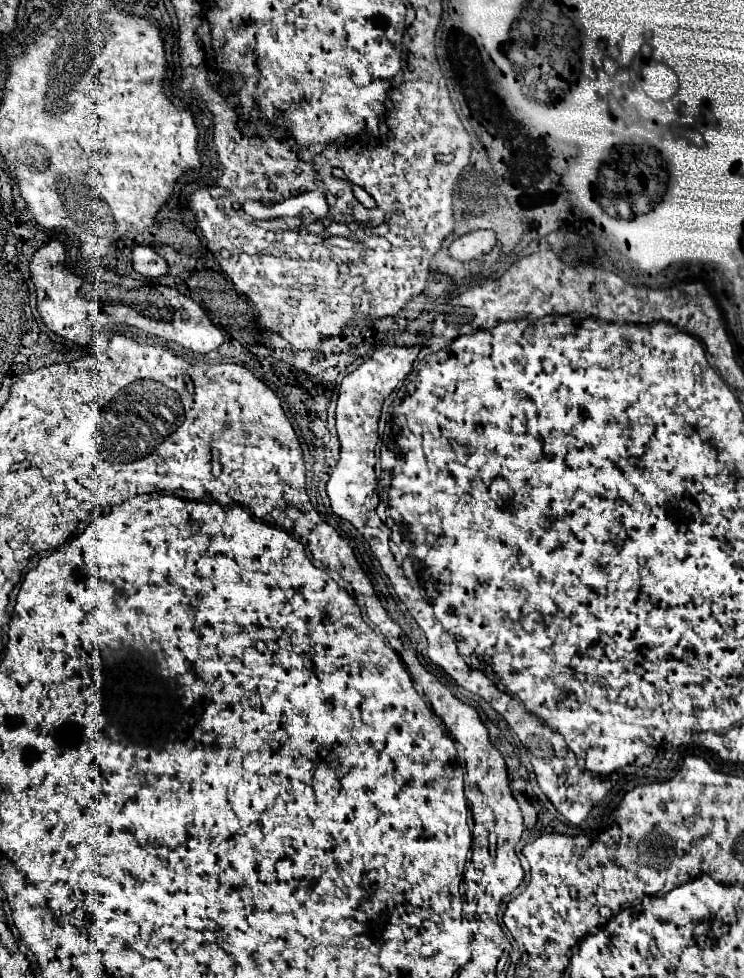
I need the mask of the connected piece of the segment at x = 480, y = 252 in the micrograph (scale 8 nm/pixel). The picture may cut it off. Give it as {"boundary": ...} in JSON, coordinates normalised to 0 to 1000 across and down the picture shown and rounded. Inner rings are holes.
{"boundary":[[[640,235],[613,243],[605,252],[605,262],[613,266],[637,266],[661,258],[669,243],[661,235]]]}

